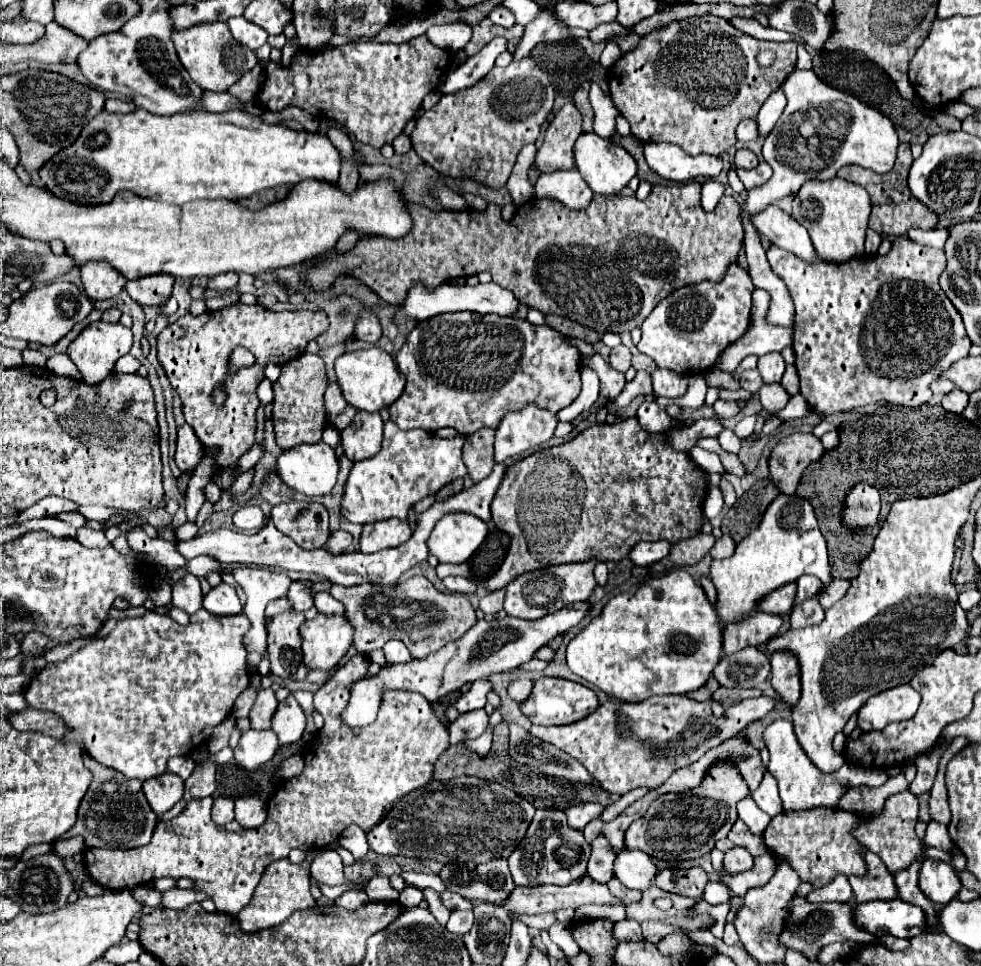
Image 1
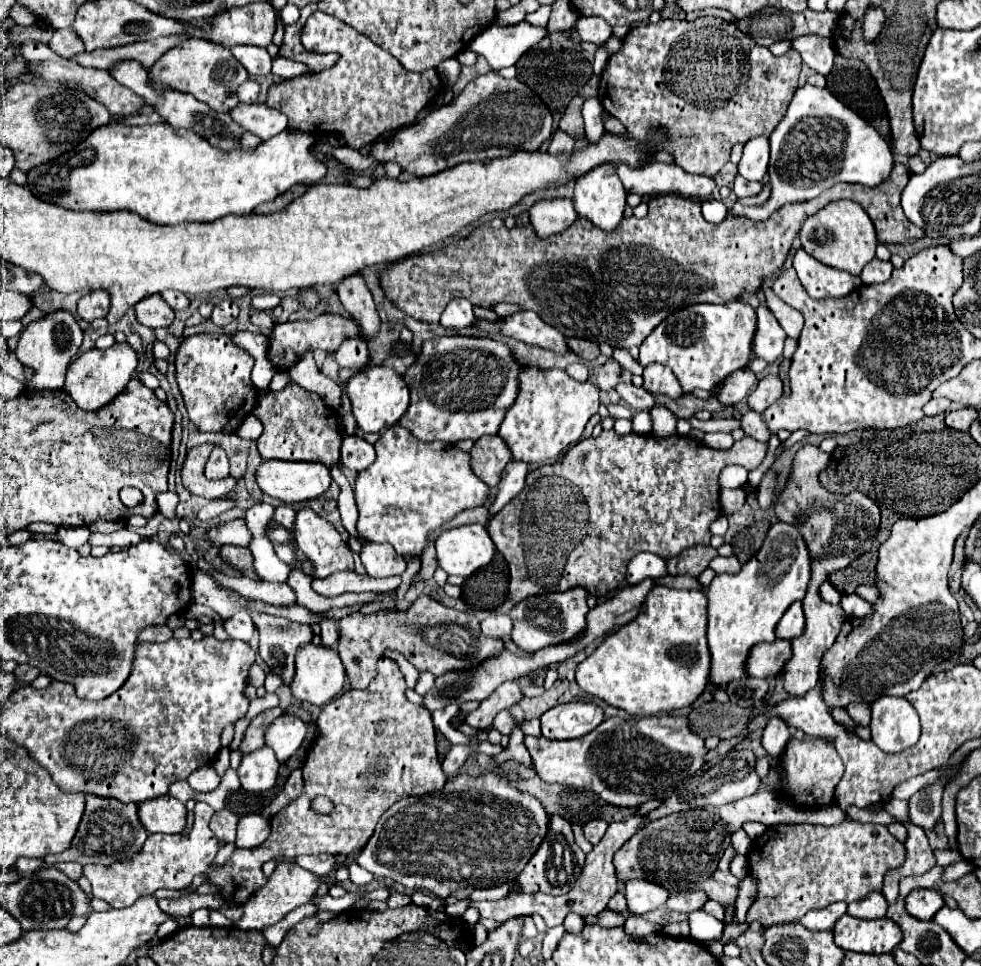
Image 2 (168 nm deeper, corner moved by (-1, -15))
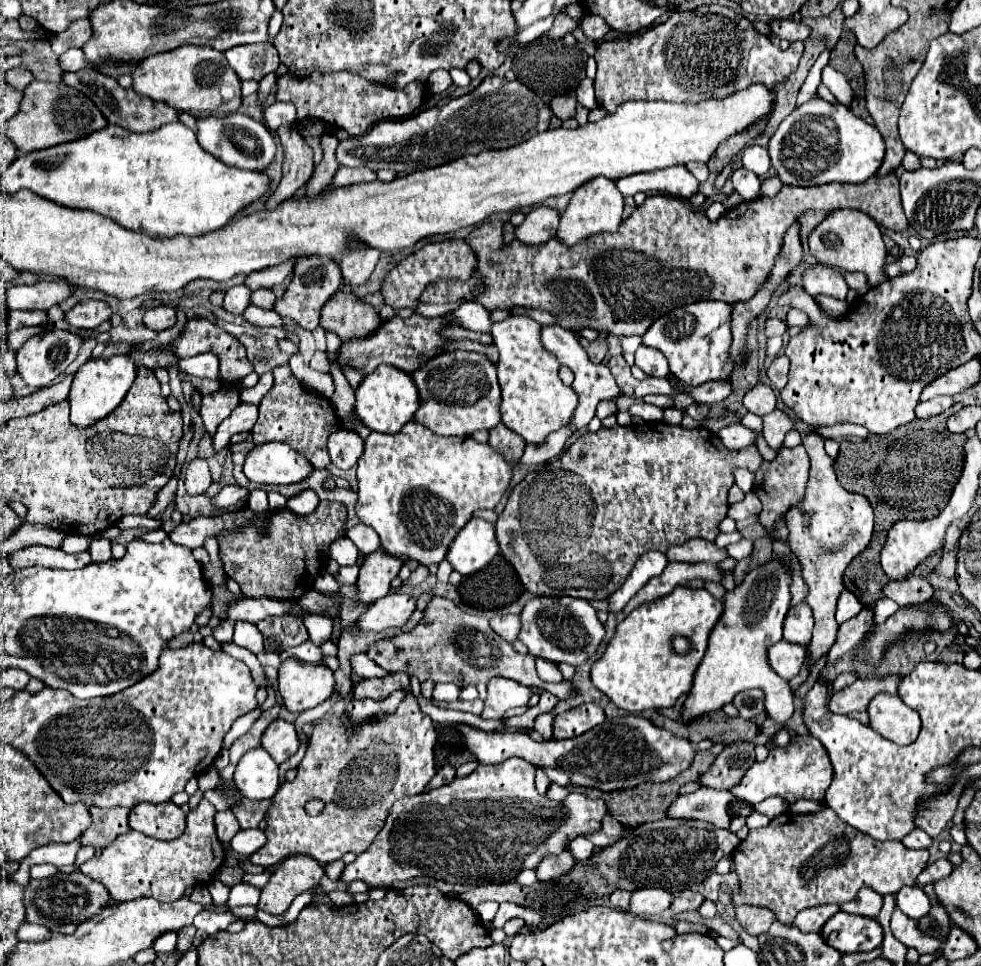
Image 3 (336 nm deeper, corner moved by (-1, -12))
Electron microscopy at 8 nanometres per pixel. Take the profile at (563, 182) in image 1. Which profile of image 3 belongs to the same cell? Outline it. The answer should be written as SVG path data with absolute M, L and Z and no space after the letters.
M548 206L532 208L526 216L526 220L516 226L516 238L522 244L546 244L552 238L552 232L556 232L556 224L560 214Z

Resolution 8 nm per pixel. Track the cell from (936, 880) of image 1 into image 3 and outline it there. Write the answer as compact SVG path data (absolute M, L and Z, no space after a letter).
M904 886L896 892L896 908L902 910L908 918L920 920L930 912L930 900L920 890L920 886Z

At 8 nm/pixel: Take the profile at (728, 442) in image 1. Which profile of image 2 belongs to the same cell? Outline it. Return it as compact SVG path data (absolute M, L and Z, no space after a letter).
M728 465L720 471L720 489L730 489L730 487L742 487L746 485L748 471L740 465Z

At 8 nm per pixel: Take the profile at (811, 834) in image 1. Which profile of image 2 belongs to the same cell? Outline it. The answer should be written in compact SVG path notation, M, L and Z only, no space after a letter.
M846 821L840 825L780 825L768 827L764 835L752 841L748 851L750 875L758 881L758 897L748 909L746 921L760 921L764 927L778 923L798 921L810 909L820 909L836 901L860 901L870 891L880 891L884 873L892 867L898 867L904 861L904 845L888 833L884 825L870 825L858 821Z

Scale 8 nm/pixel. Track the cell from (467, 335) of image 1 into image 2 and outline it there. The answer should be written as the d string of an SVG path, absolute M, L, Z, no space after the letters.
M446 335L424 341L420 355L404 373L404 381L410 387L410 407L398 423L412 431L412 435L420 441L444 441L452 445L462 439L478 441L482 435L496 435L506 411L520 393L518 375L522 371L524 365L514 357L512 349L506 343L494 341L490 337Z

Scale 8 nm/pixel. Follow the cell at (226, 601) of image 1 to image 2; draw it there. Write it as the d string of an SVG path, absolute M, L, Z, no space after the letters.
M238 611L234 613L230 619L224 621L224 629L228 633L230 639L242 639L242 641L250 641L252 631L254 631L254 623L250 619L248 613Z

